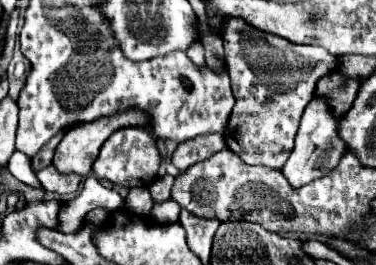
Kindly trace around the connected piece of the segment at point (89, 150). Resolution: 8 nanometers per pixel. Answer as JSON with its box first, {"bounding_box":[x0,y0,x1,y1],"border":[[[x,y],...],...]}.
{"bounding_box":[54,112,146,176],"border":[[[116,112],[114,116],[102,116],[102,120],[92,120],[90,124],[76,124],[74,128],[70,128],[64,136],[64,140],[60,142],[60,146],[56,148],[54,154],[54,166],[60,174],[80,174],[80,176],[88,176],[92,172],[92,164],[100,152],[100,146],[106,142],[106,138],[126,126],[146,126],[146,112]]]}

